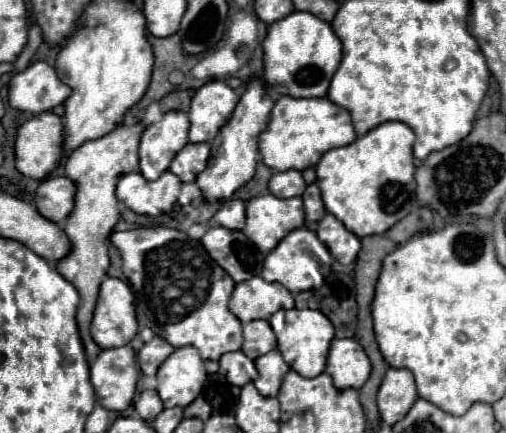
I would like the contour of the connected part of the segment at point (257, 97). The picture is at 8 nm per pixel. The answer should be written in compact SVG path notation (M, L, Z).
M251 78L245 86L245 92L241 94L241 100L237 108L233 110L233 116L227 120L223 130L219 130L217 138L211 144L211 158L207 162L207 168L195 184L201 188L205 200L223 200L231 198L237 188L241 188L245 182L249 182L255 176L255 164L257 164L257 140L259 134L267 130L269 116L275 102L267 94L265 84L259 78Z

